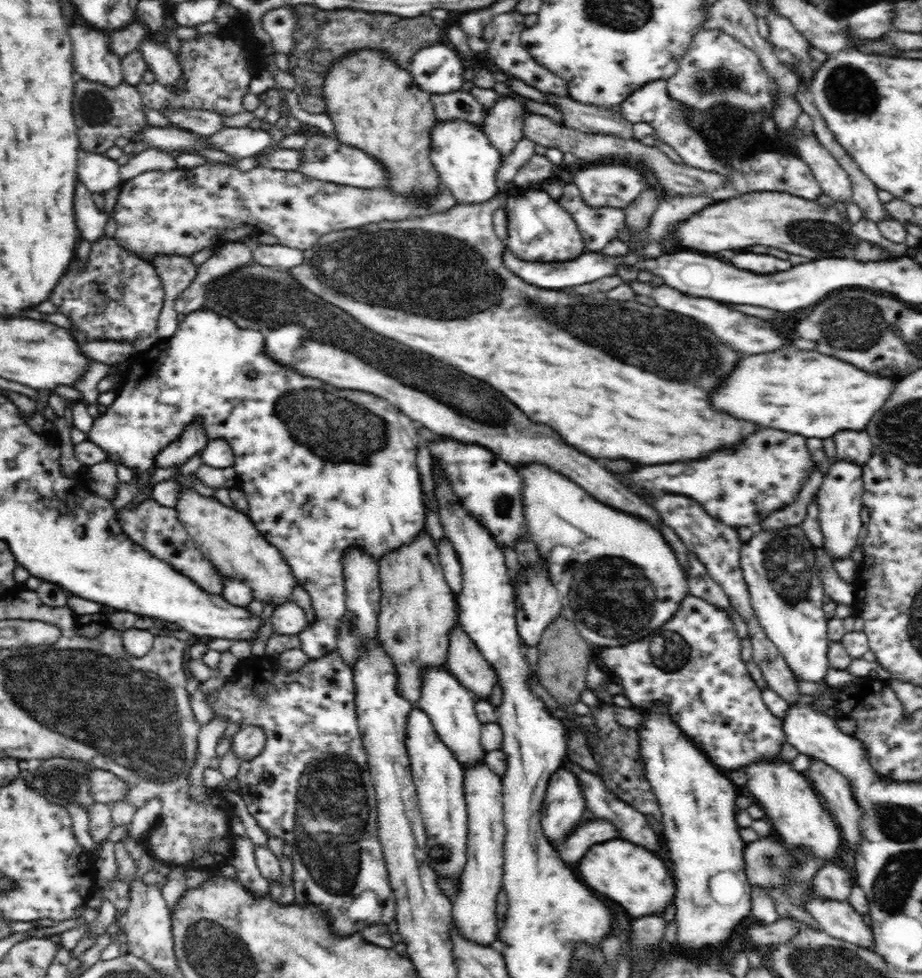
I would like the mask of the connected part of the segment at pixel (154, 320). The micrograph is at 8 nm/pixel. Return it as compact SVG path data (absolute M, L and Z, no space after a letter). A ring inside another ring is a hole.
M105 234L103 235L103 238L99 242L91 244L89 258L85 264L85 267L78 271L72 269L72 264L77 260L78 260L77 258L74 258L73 262L71 263L71 266L69 267L69 270L64 274L64 277L60 280L60 282L56 284L56 288L52 290L52 294L50 294L50 300L57 306L58 312L61 312L62 314L64 314L64 316L67 316L69 320L71 320L71 322L73 322L73 325L75 326L75 328L73 330L69 330L69 332L73 334L73 338L80 344L84 344L84 342L88 342L88 341L108 341L108 340L114 341L114 342L128 342L129 344L132 344L135 347L136 351L139 351L139 352L144 352L144 350L148 350L154 344L156 344L156 342L160 340L158 337L157 324L158 324L158 319L159 319L159 316L160 316L160 313L164 304L164 289L162 288L162 281L158 277L158 274L156 273L155 268L147 261L141 260L140 258L137 258L134 254L132 254L131 252L124 250L124 247L120 247L120 244L118 243L118 240L116 240L116 238L107 238Z

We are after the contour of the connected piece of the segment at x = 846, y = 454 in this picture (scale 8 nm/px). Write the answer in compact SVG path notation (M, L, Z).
M838 430L832 438L836 446L836 458L839 460L855 462L863 467L872 456L873 444L865 430Z

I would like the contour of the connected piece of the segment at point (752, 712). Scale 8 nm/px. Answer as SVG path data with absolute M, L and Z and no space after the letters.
M688 595L681 602L678 613L666 624L662 624L644 638L624 646L606 648L597 657L600 665L607 666L618 676L617 682L624 689L633 708L648 709L653 703L668 707L668 715L679 729L708 756L708 759L721 771L740 770L752 762L776 760L781 754L787 738L782 729L783 722L772 715L764 705L761 689L751 678L746 663L740 656L740 638L736 627L726 610L712 606L710 602Z

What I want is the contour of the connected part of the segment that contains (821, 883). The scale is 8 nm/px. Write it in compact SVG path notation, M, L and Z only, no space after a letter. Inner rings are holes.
M837 862L822 864L813 877L813 890L822 900L846 902L852 888L850 873Z

